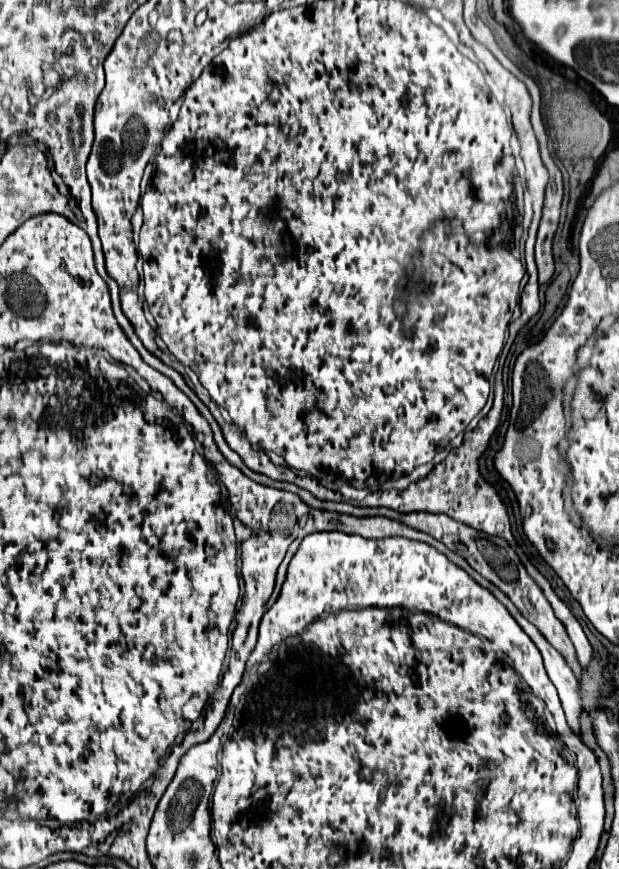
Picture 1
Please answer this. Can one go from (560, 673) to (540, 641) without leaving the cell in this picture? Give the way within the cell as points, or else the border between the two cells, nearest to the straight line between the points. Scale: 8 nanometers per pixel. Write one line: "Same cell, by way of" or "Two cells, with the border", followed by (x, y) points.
Same cell, by way of (550, 661)

